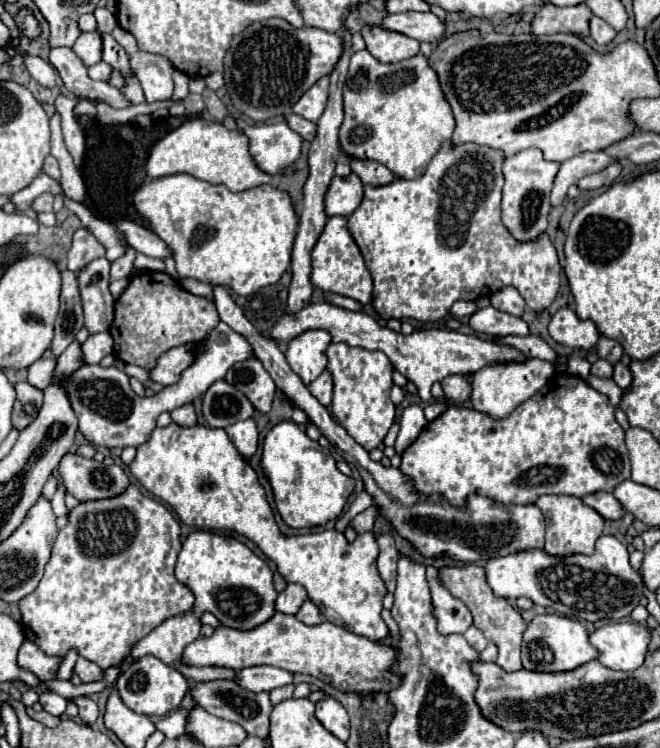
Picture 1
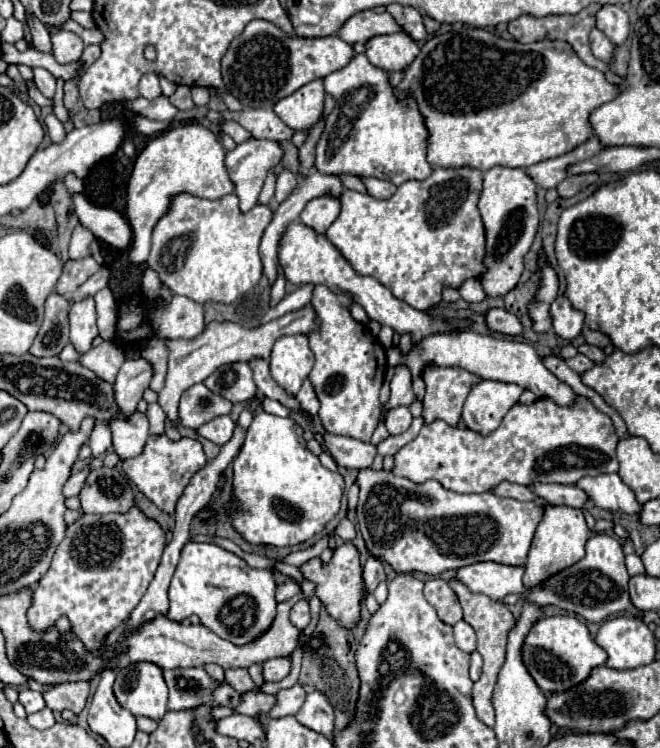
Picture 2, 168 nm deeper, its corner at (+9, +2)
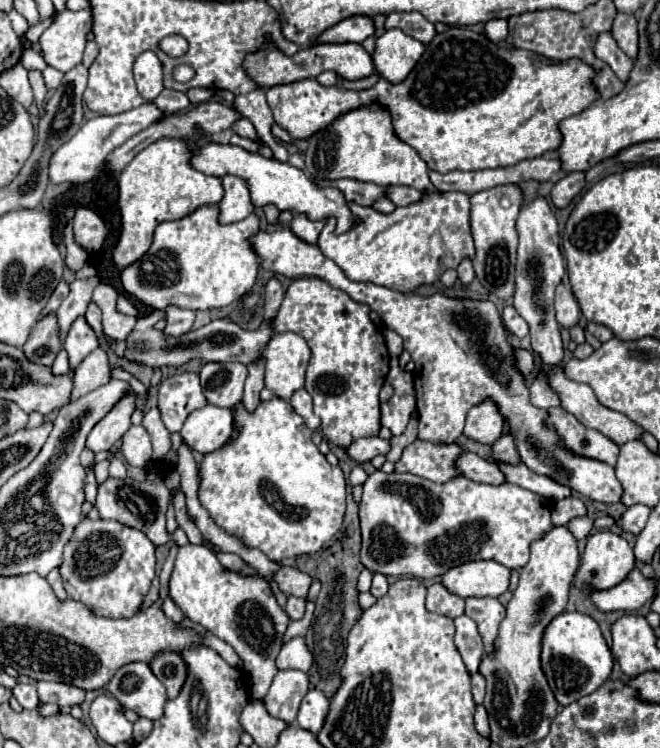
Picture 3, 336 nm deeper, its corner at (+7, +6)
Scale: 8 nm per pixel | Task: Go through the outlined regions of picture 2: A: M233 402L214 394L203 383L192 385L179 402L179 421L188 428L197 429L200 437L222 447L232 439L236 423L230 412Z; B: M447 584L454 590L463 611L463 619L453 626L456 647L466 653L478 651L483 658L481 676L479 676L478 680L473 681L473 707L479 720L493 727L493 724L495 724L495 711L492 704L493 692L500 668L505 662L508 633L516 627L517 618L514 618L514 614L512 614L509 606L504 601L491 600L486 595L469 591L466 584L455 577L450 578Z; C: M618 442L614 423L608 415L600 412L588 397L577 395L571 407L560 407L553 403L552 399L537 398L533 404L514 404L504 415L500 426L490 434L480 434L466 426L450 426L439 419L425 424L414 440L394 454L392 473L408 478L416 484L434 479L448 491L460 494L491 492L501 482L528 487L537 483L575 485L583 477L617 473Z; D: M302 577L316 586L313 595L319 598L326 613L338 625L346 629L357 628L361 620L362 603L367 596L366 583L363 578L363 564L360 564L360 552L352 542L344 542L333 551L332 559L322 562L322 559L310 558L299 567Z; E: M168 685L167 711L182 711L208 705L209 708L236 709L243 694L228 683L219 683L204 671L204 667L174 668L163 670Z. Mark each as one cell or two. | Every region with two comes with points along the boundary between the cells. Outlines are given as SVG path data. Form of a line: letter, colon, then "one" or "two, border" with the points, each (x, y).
A: two, border (229, 415), (218, 415), (196, 428)
B: two, border (462, 619), (475, 632), (477, 650)
C: one
D: one
E: one

